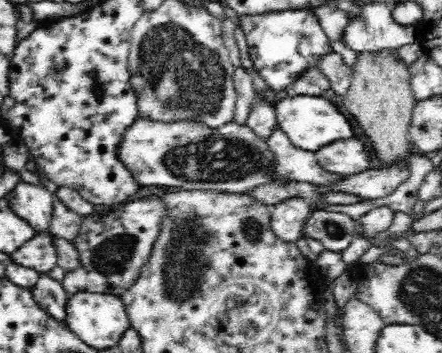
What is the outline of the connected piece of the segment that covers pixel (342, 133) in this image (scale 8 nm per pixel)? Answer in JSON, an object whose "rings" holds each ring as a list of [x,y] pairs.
{"rings":[[[296,95],[285,97],[273,103],[275,117],[281,130],[291,140],[291,143],[305,151],[317,151],[319,147],[333,143],[337,139],[351,139],[354,137],[353,128],[347,117],[336,105],[322,96]]]}

